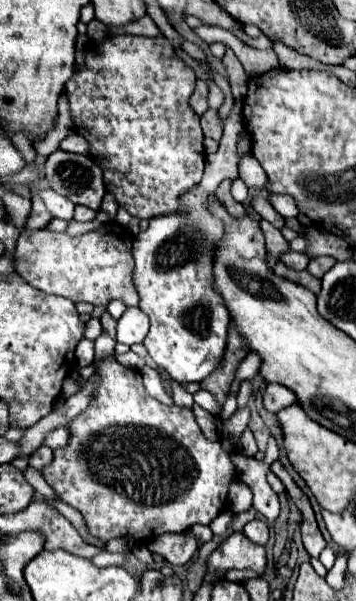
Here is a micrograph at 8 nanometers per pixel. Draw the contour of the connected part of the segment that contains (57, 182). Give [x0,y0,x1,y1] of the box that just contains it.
[43,149,105,211]

